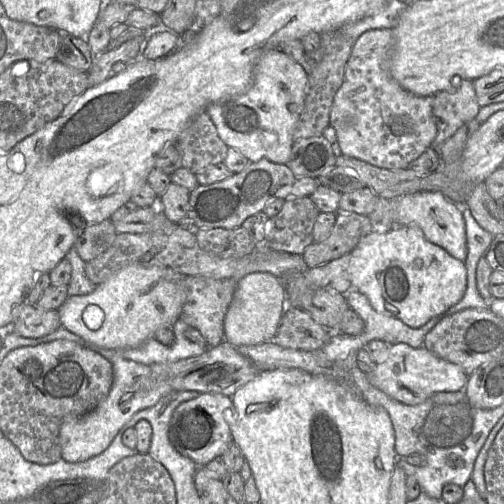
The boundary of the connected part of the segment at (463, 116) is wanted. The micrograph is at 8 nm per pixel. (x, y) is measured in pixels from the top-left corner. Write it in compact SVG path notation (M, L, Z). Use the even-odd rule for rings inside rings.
M452 79L456 92L440 91L434 95L433 115L437 127L431 147L437 153L440 146L462 125L475 119L480 105L477 100L473 80Z

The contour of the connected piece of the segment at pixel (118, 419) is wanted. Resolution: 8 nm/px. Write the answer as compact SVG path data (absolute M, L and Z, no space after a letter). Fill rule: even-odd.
M223 341L200 356L172 363L141 364L123 357L111 360L114 381L108 396L83 416L65 416L60 425L62 459L76 463L86 461L105 451L122 426L137 412L154 406L172 391L217 393L231 397L260 371L236 347Z

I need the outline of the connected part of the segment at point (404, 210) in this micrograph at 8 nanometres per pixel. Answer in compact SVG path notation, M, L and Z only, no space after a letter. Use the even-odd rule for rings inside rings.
M421 191L395 198L379 197L374 211L368 216L373 230L386 232L392 227L417 224L426 238L445 249L454 258L465 262L467 258L466 225L457 205L440 191Z

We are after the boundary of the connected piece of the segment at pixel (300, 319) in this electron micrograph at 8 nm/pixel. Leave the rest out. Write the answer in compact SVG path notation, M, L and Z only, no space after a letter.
M286 306L273 340L284 348L311 351L327 343L330 333L304 309Z

